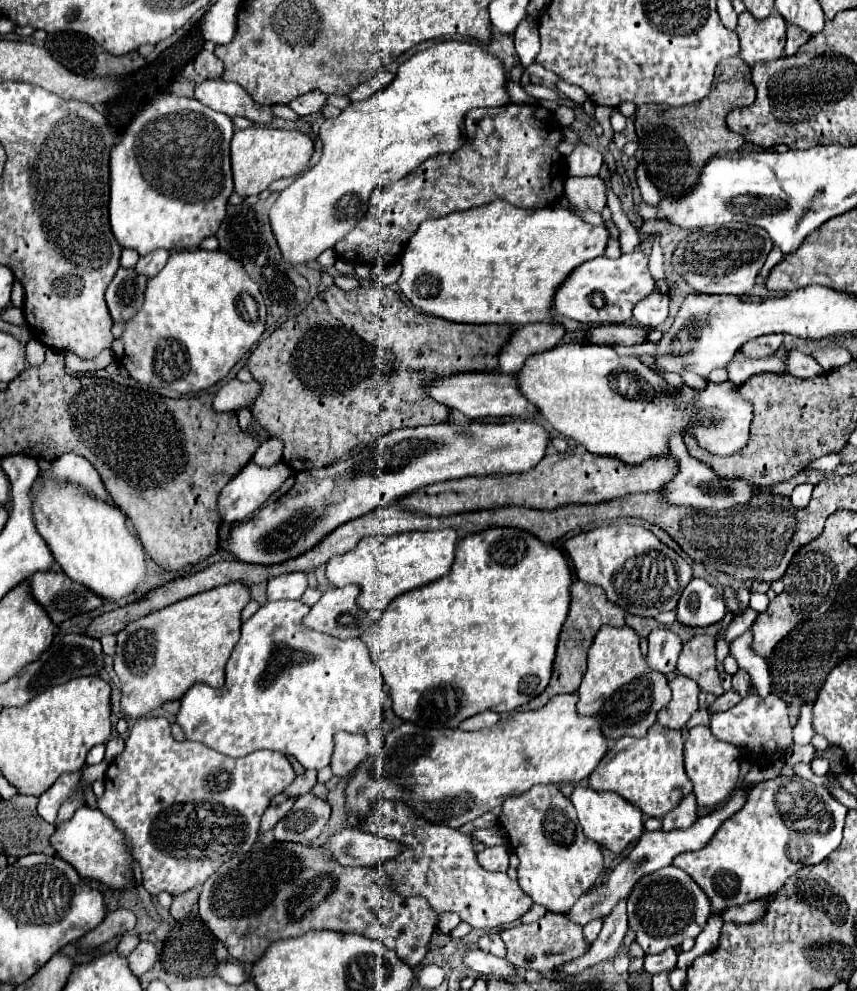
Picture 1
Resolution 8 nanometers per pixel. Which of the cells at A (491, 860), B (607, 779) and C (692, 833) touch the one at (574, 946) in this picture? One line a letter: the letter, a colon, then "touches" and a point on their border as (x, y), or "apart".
A: apart
B: apart
C: touches (574, 920)

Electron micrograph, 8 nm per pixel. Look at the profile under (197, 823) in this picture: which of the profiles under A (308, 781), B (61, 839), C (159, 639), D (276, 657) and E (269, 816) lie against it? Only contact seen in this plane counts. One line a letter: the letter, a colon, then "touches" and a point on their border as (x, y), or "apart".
A: touches (290, 783)
B: touches (118, 830)
C: touches (143, 716)
D: touches (235, 756)
E: touches (261, 818)

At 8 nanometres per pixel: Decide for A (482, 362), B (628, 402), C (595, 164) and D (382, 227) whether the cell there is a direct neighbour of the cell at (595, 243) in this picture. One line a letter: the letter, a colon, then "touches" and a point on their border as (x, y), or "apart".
A: touches (458, 323)
B: apart
C: apart
D: touches (512, 204)

